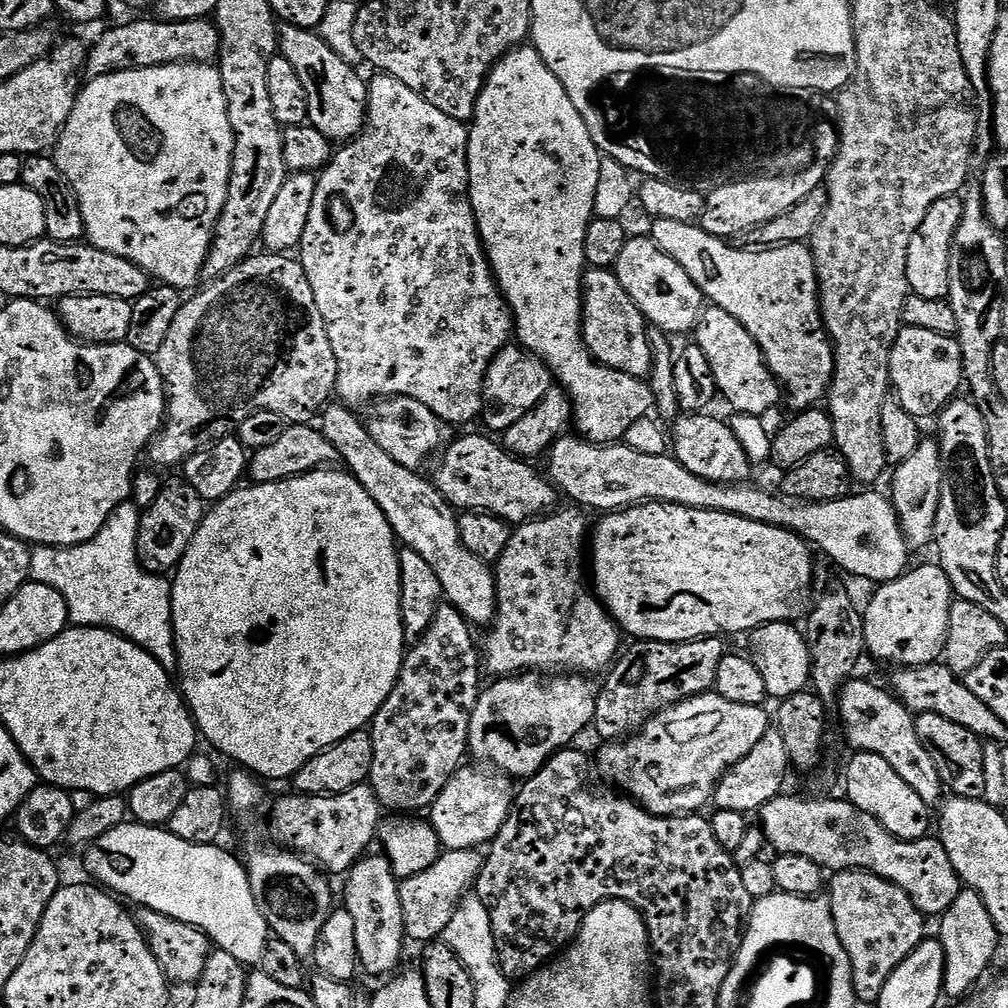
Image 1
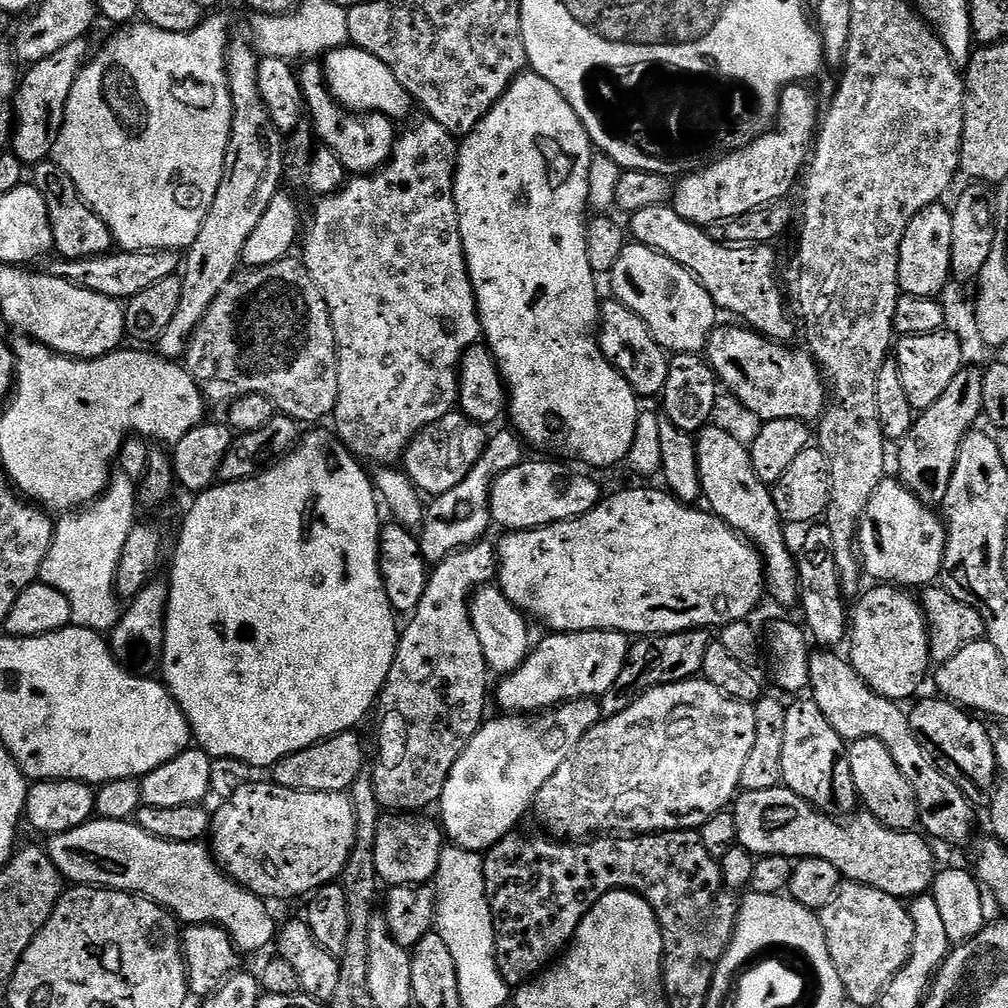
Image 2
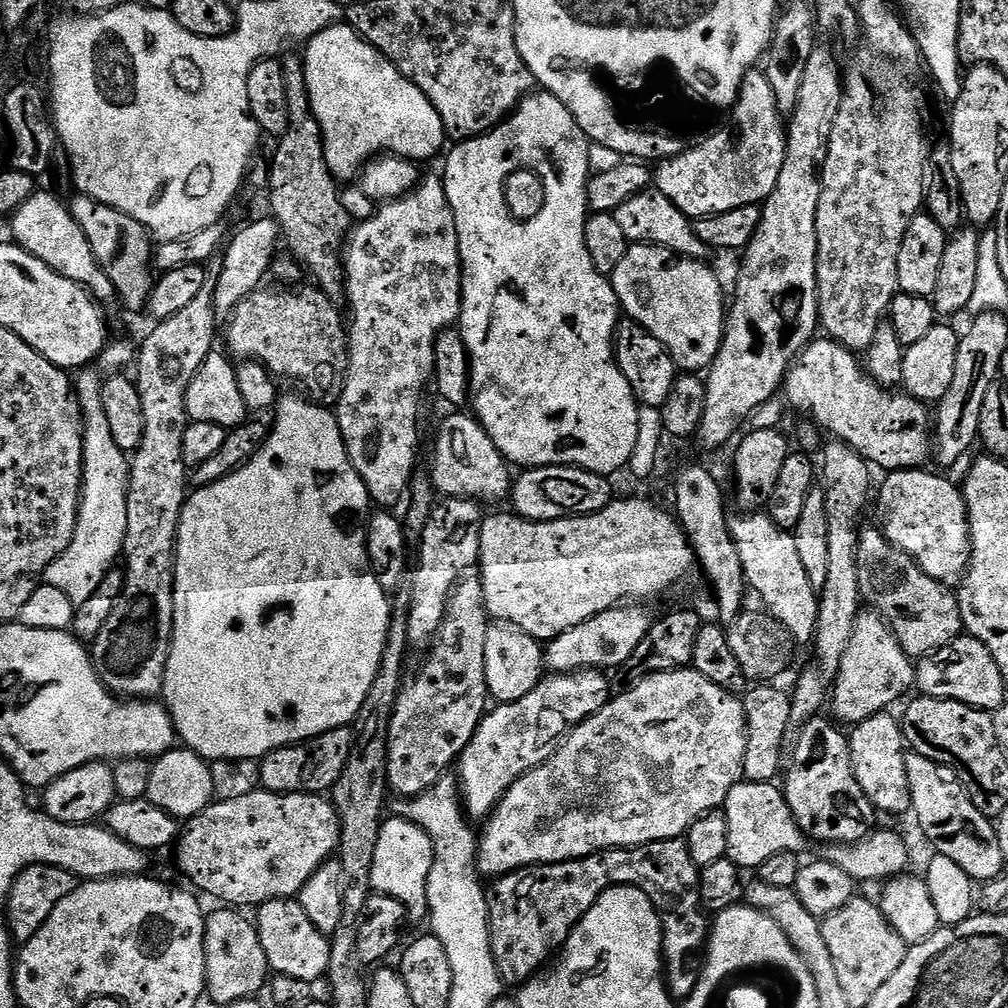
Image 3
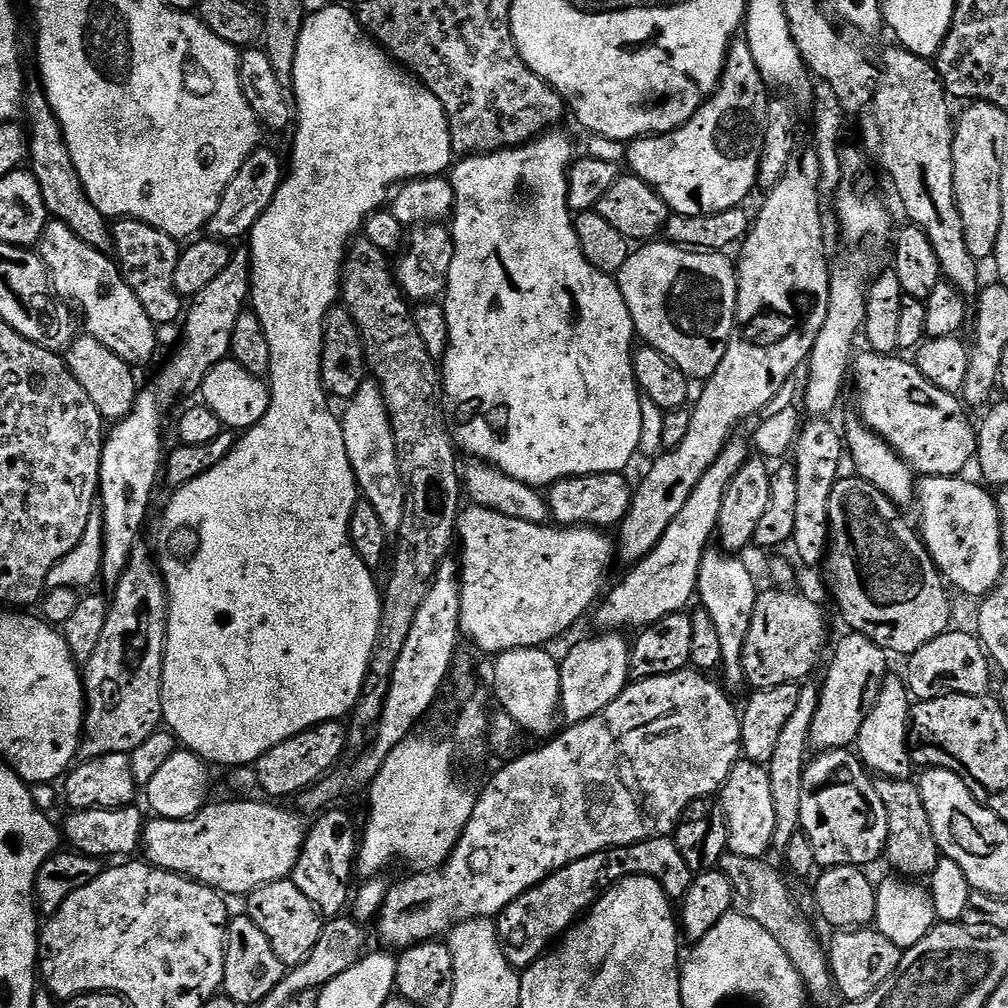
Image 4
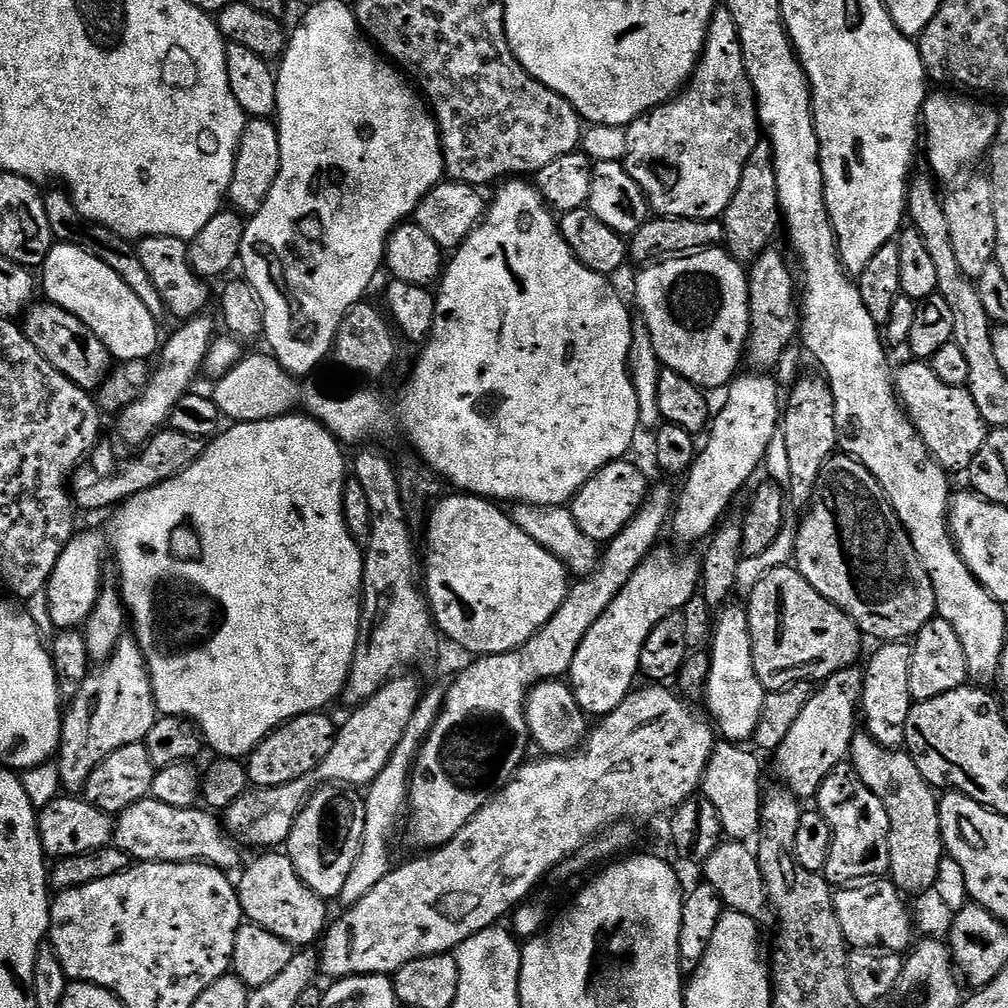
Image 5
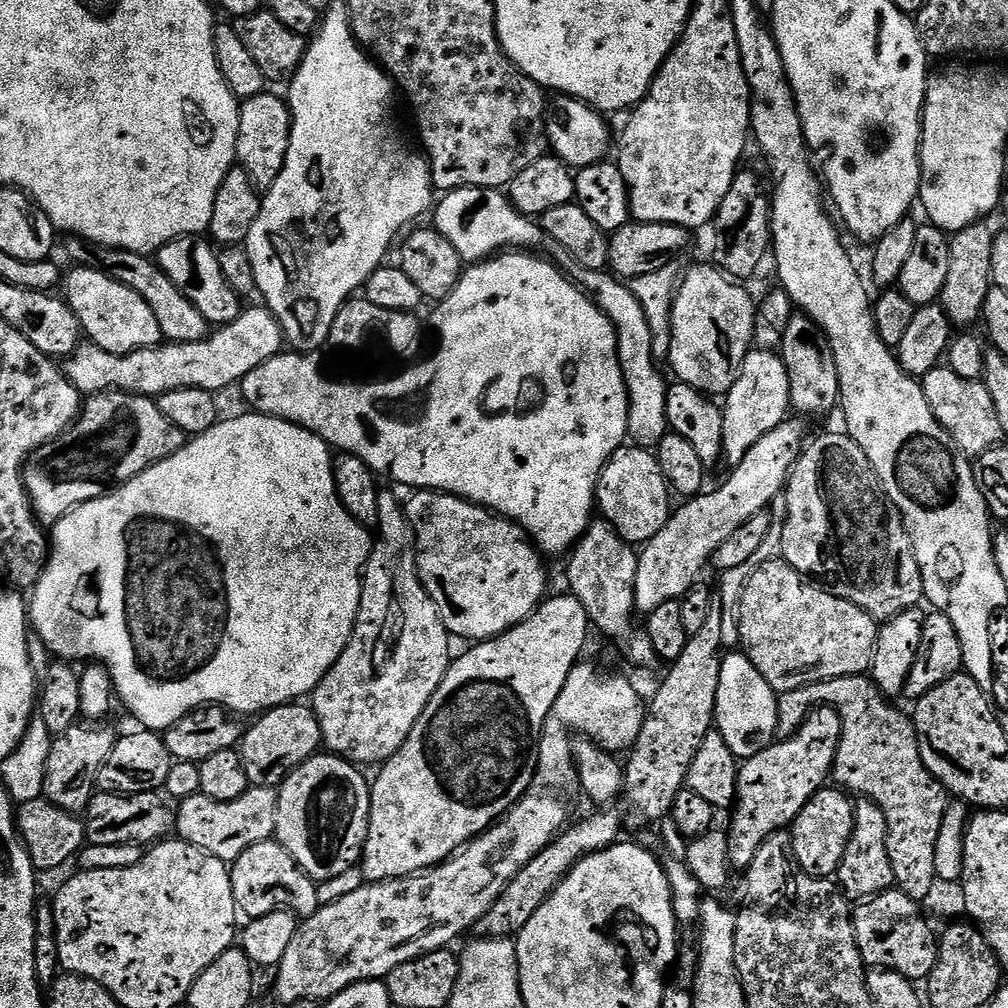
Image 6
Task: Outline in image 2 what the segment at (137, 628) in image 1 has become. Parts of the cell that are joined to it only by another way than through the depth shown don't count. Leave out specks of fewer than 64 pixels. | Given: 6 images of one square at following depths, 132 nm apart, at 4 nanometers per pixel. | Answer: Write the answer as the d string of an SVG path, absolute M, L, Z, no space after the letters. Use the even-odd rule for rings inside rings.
M113 471L103 496L91 504L61 515L55 521L52 545L42 562L39 583L54 586L70 602L72 624L101 634L111 633L122 615L122 604L116 594L118 558L130 530L138 522L138 484L126 473Z

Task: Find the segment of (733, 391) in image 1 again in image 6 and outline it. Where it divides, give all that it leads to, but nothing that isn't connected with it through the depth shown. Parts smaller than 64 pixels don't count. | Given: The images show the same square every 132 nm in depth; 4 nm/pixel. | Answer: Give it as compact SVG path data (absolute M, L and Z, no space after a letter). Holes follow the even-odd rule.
M937 366L922 377L922 383L926 402L930 402L930 410L944 427L949 441L965 457L980 456L986 450L997 447L1005 439L1002 426L998 424L998 414L994 414L990 390L986 390L986 386L980 380L958 378L958 374L954 374L952 368Z

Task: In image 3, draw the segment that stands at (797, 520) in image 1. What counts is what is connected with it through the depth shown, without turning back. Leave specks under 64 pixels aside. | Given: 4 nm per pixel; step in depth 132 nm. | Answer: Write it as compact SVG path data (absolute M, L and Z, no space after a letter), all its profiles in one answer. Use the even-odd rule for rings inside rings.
M905 470L903 472L889 472L883 478L884 485L880 488L880 521L879 527L882 529L884 536L891 544L900 552L905 552L911 560L913 560L921 570L926 574L930 574L930 578L934 578L938 582L949 586L959 585L960 579L964 577L964 571L968 568L972 547L970 546L968 511L966 510L966 502L964 501L964 493L959 487L956 488L944 476L935 476L932 472L924 472L928 470Z

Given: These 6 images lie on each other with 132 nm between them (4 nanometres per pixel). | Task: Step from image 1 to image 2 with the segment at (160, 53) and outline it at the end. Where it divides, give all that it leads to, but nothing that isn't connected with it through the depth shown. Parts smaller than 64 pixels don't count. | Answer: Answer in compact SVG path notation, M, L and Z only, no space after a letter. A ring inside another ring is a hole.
M87 39L70 42L67 46L62 46L62 50L50 54L50 58L42 58L42 62L27 65L26 71L21 75L20 83L16 86L10 151L25 166L43 164L53 155L54 138L59 136L62 130L70 90L74 90L78 74L94 52L94 48L88 43Z

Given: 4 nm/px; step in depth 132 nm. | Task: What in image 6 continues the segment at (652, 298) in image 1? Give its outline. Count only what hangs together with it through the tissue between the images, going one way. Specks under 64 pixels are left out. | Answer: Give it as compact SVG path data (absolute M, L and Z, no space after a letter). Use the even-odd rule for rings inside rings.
M711 263L708 264L700 264L683 273L676 290L676 300L672 304L672 334L666 344L666 357L672 363L676 371L675 379L679 383L689 384L709 397L720 398L731 390L734 382L738 382L744 359L753 347L752 335L756 332L756 320L758 324L758 304L752 301L743 283L737 282Z

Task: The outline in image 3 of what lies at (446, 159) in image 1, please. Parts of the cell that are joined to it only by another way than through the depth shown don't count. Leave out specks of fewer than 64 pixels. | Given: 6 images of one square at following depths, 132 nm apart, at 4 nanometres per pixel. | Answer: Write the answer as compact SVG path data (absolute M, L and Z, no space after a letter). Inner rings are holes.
M425 175L412 192L402 198L381 203L372 215L359 221L348 234L342 249L344 258L344 291L346 293L346 316L348 329L348 375L340 399L334 405L336 421L342 430L344 445L354 470L362 478L368 491L369 501L384 510L392 510L396 503L405 499L416 468L416 447L420 444L420 407L424 404L424 391L429 391L436 371L434 370L434 342L443 328L453 327L460 319L460 243L454 214L446 198L443 179L439 175Z

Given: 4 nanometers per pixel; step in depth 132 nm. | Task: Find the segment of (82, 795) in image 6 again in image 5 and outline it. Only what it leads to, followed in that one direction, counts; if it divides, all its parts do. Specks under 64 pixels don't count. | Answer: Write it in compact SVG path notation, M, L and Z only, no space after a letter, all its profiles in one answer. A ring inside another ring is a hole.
M125 634L112 651L112 657L88 675L82 690L78 690L63 713L60 751L54 760L61 789L68 794L83 793L96 767L110 758L114 750L122 750L122 746L143 744L157 718L154 690L140 643Z

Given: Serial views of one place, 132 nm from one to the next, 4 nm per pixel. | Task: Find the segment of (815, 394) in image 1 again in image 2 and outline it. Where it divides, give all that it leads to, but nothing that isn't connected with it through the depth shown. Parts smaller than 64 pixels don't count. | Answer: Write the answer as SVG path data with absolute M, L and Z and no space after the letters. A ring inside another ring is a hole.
M671 203L662 206L646 206L646 210L638 210L631 213L632 228L630 224L630 236L633 241L647 248L654 249L658 254L678 262L697 282L710 294L717 309L733 312L737 321L743 322L754 332L759 332L766 340L773 342L788 342L792 335L797 335L798 324L788 317L784 309L784 292L780 289L780 272L776 269L776 252L772 246L729 246L714 242L707 231L699 224L686 222L682 214L678 214Z

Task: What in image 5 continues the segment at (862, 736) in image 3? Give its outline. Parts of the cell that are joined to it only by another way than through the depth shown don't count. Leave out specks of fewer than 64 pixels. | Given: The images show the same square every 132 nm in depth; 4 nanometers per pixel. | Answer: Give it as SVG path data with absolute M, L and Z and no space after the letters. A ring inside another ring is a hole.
M884 642L868 660L868 665L863 665L864 687L862 689L862 724L868 735L874 737L883 748L900 750L904 748L904 727L906 718L913 706L910 694L910 666L912 665L912 644L908 642Z

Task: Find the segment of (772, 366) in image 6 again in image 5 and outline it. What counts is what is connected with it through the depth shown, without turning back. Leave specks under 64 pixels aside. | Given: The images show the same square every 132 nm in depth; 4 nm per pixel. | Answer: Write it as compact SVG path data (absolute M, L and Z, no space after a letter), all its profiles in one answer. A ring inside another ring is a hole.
M756 374L760 376L737 375L732 383L727 385L728 397L724 400L724 409L715 413L710 424L710 431L707 433L708 441L703 441L702 450L697 451L696 461L688 469L683 477L684 489L679 489L678 499L674 504L674 511L670 521L670 532L673 532L678 539L694 544L707 541L708 537L716 531L718 525L725 519L728 507L732 499L743 490L748 484L748 479L760 468L772 439L777 439L778 429L782 424L782 392L776 389L776 384L771 380L771 375Z

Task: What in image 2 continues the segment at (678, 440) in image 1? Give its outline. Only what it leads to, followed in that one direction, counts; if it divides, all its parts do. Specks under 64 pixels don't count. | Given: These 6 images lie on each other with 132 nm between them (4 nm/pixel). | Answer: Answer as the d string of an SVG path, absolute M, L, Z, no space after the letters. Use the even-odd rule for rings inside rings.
M709 426L701 428L696 436L696 454L698 474L700 475L700 491L703 499L708 499L707 507L713 516L726 522L739 532L764 561L764 578L766 592L773 596L782 607L788 608L800 599L800 583L796 569L797 557L788 549L786 531L778 514L778 506L774 506L774 498L769 485L754 474L754 464L750 462L749 445L744 444L736 436L731 436L724 428Z

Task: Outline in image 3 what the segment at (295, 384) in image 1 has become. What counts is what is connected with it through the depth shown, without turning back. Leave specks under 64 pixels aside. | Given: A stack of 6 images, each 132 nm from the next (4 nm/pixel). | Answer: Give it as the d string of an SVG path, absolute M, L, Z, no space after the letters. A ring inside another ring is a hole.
M315 286L268 287L251 292L227 317L227 351L237 361L259 360L281 381L297 380L315 403L335 405L348 375L348 329L341 309Z

